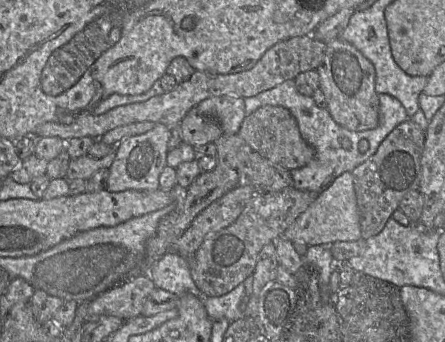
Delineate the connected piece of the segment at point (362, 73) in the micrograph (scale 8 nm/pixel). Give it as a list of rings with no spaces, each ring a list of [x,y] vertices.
[[[336,38],[326,44],[325,57],[316,69],[327,109],[340,126],[354,132],[371,130],[379,124],[379,96],[375,90],[375,67],[355,46]]]

